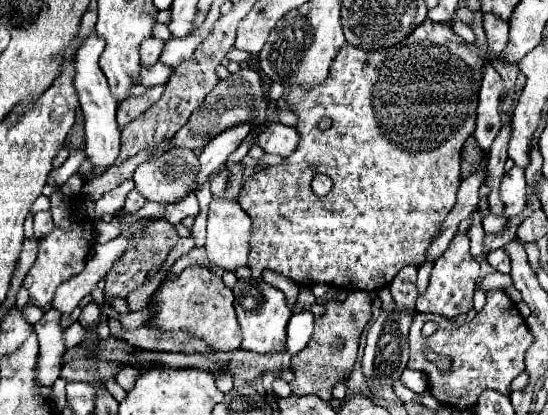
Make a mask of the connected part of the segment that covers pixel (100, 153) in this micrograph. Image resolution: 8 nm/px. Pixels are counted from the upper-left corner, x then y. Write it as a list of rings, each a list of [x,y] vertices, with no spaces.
[[[91,35],[83,47],[77,51],[75,57],[75,89],[79,93],[79,101],[81,101],[81,111],[85,117],[85,155],[91,161],[93,167],[101,167],[107,169],[111,165],[115,165],[117,153],[119,153],[119,129],[117,129],[117,121],[115,121],[115,113],[117,113],[117,103],[109,91],[107,79],[99,69],[99,55],[105,49],[105,41],[99,39],[97,35]]]

